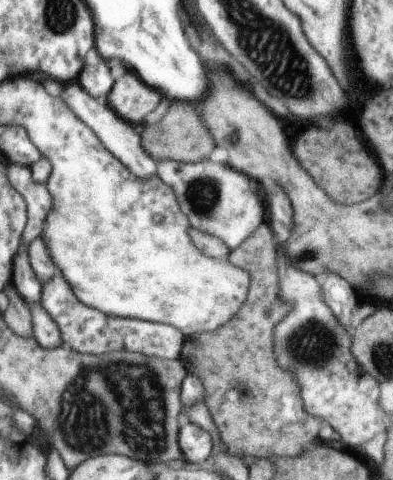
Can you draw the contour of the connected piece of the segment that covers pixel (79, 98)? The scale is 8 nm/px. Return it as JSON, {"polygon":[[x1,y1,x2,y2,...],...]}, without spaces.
{"polygon":[[77,80,73,82,63,82,64,90,61,97,79,114,101,138,101,141,112,151,129,169,132,169,140,178,144,180,152,179,158,175,158,167,155,167,156,161,153,161,142,144,142,135,135,131,136,126,129,123,127,120,123,121,109,104,102,104,98,99,89,95,87,91,78,83]]}

